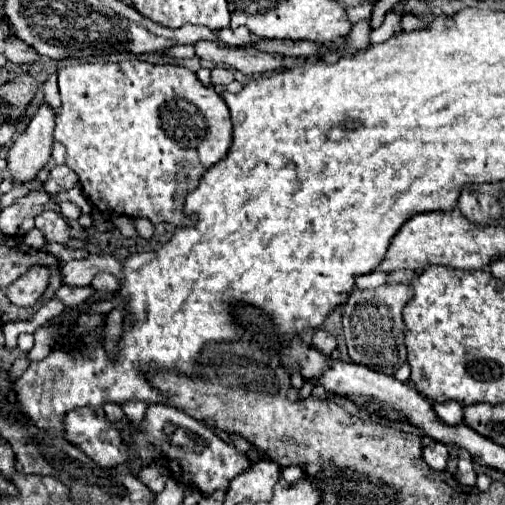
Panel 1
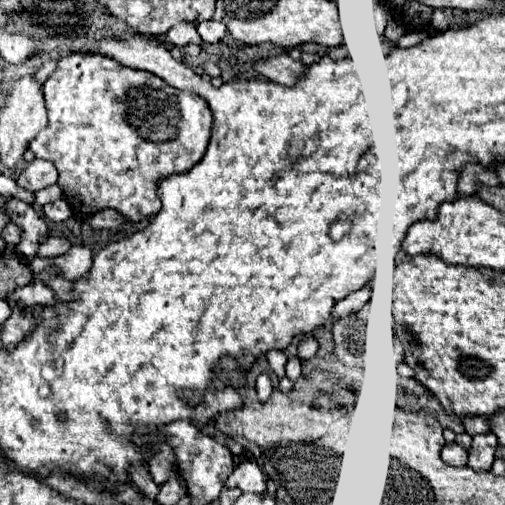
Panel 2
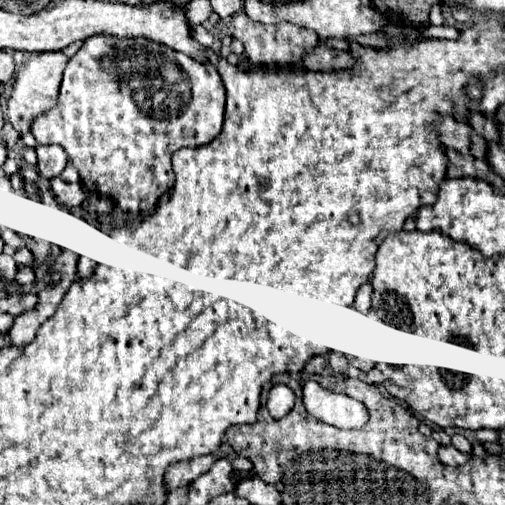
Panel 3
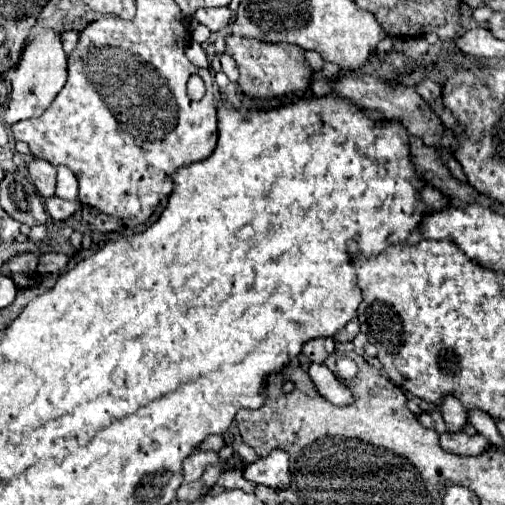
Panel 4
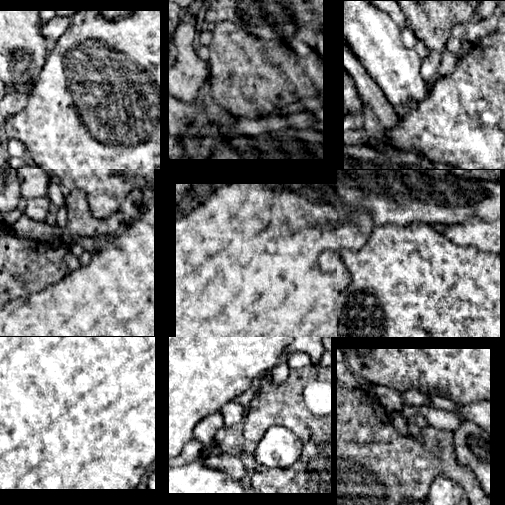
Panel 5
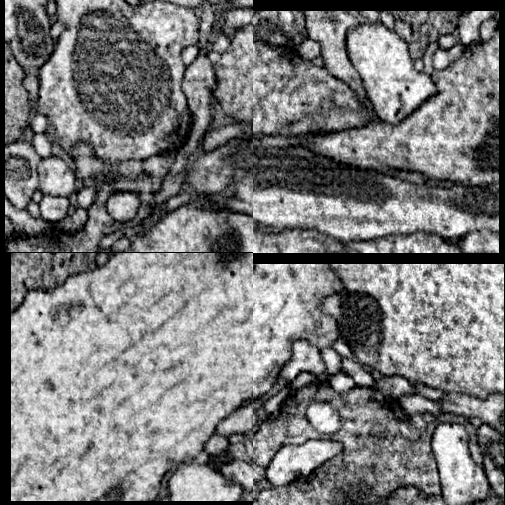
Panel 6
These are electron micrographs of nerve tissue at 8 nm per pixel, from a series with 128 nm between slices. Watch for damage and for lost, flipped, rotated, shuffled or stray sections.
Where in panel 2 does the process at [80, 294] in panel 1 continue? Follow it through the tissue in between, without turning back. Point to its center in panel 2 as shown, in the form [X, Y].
[37, 294]

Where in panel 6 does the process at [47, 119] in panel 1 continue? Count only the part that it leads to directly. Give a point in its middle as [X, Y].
[18, 11]

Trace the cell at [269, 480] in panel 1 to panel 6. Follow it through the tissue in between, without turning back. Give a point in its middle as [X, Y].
[292, 463]

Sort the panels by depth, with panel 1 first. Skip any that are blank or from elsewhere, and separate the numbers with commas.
1, 2, 3, 4, 5, 6

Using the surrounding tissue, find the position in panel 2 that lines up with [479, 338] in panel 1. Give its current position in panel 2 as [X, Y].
[482, 338]

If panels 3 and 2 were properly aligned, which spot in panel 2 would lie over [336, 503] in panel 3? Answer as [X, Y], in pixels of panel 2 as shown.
[316, 492]

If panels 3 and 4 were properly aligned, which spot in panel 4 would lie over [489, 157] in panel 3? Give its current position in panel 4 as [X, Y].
[483, 178]

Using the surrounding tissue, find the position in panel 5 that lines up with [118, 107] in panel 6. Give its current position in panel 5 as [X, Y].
[105, 119]

